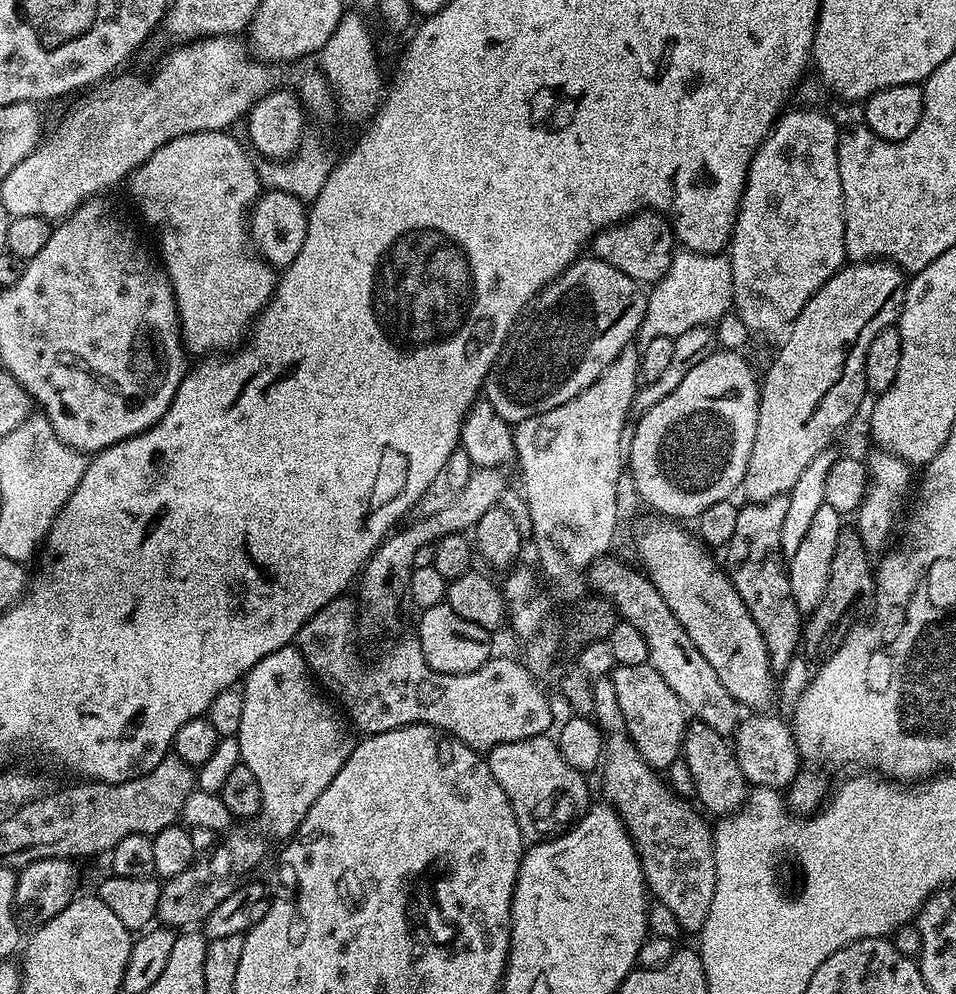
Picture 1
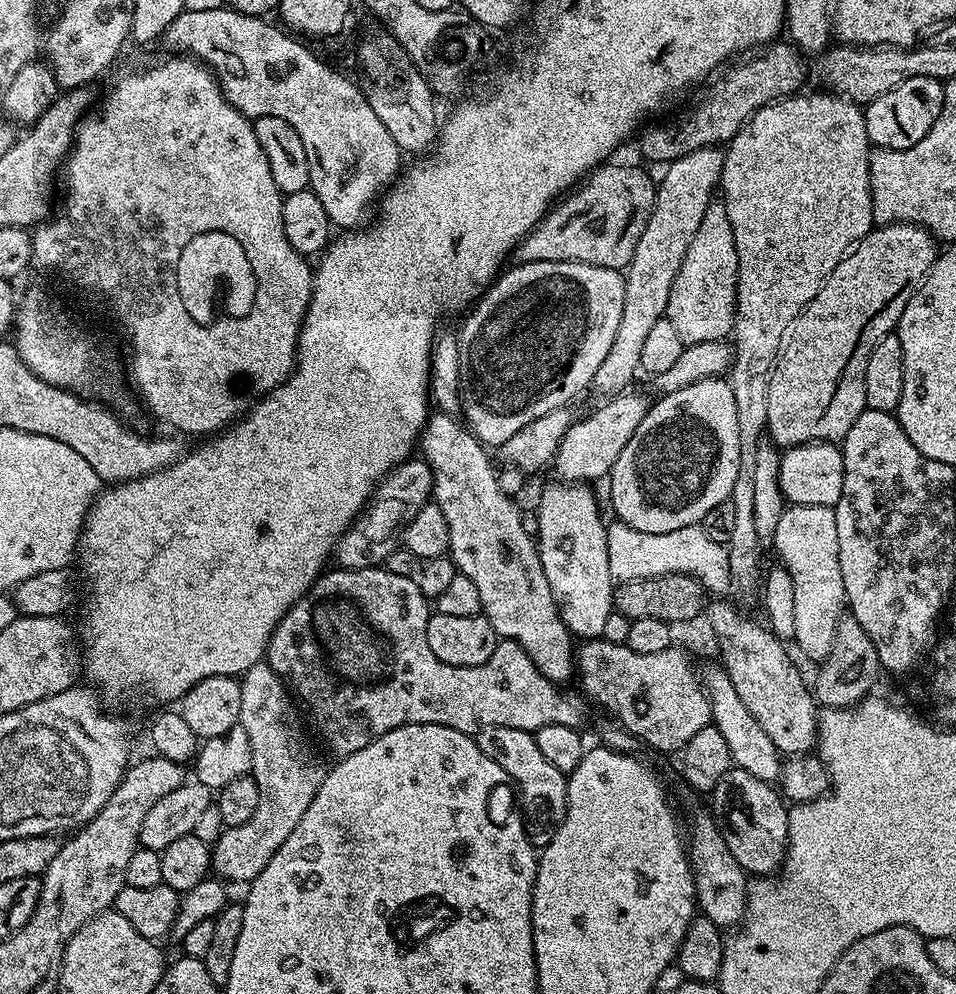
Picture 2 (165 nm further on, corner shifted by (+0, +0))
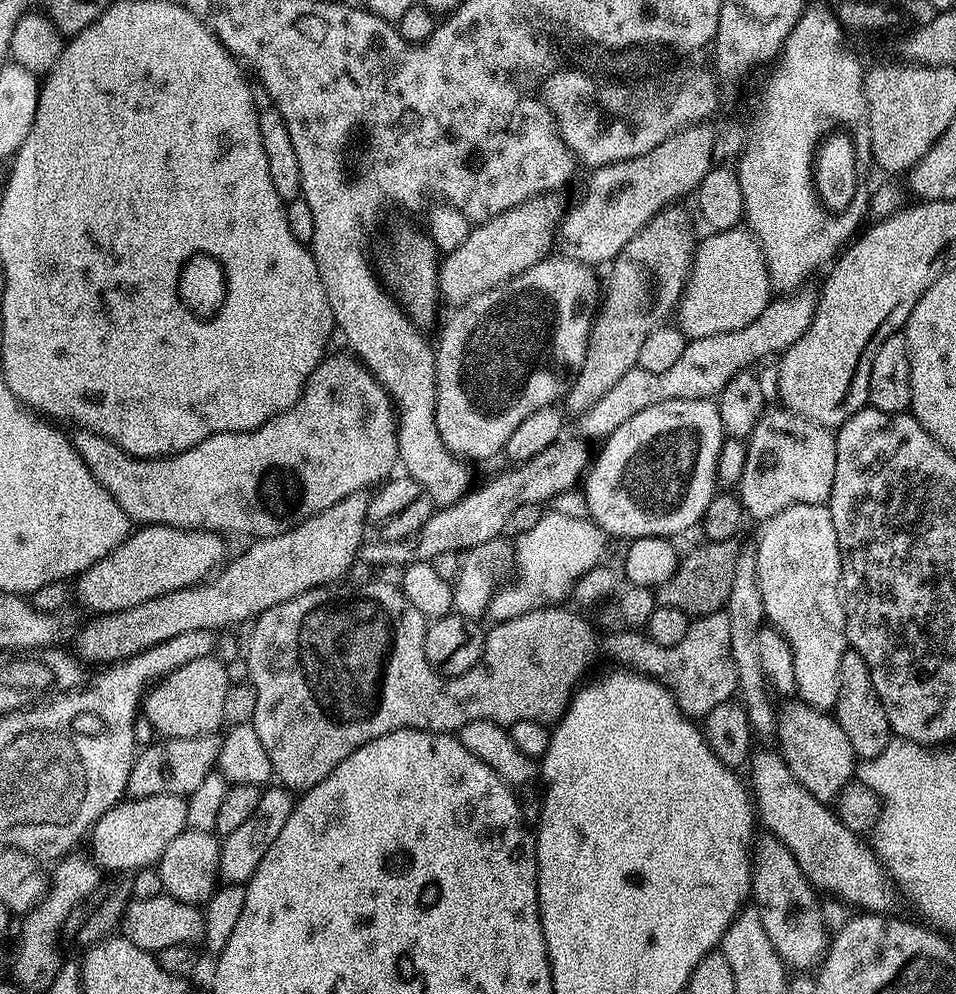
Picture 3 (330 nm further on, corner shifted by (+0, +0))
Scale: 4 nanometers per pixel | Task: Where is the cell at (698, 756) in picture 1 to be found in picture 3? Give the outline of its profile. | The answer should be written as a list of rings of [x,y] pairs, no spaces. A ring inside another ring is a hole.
[[[771,834],[762,836],[754,844],[751,899],[762,918],[762,926],[766,929],[766,935],[770,937],[770,942],[774,942],[774,950],[778,950],[780,959],[785,965],[789,969],[812,967],[815,969],[823,961],[824,953],[827,952],[830,943],[830,928],[824,919],[822,900],[819,900],[821,897],[817,889],[813,888],[802,874],[798,862],[794,862],[794,854],[790,854],[788,847],[777,836]]]

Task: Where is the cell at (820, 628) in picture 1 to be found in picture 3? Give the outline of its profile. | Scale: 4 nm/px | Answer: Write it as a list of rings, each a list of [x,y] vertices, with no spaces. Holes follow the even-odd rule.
[[[851,650],[842,654],[834,715],[838,726],[842,726],[842,731],[846,734],[854,754],[861,761],[878,758],[878,754],[882,754],[882,750],[886,750],[886,746],[894,738],[894,733],[888,726],[886,710],[882,710],[882,702],[874,690],[870,669],[866,666],[862,654]]]

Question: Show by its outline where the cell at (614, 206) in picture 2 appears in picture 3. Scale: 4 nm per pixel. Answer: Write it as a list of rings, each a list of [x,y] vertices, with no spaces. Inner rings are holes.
[[[545,192],[542,196],[535,196],[502,214],[498,214],[489,220],[481,220],[473,227],[471,234],[458,246],[458,250],[447,253],[439,261],[440,266],[440,298],[445,305],[453,304],[453,309],[463,308],[466,302],[478,298],[478,294],[486,294],[486,290],[494,290],[502,286],[510,278],[530,270],[539,260],[549,259],[548,252],[554,248],[554,237],[560,227],[560,221],[564,218],[566,203],[556,192]]]

